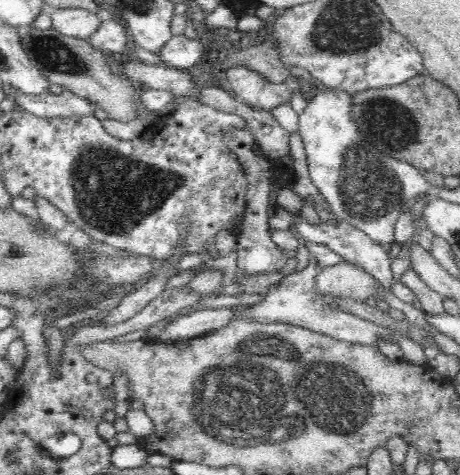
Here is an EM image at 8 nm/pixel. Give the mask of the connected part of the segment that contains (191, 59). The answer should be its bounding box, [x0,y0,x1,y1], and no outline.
[159,34,206,69]

